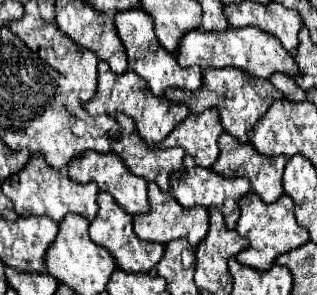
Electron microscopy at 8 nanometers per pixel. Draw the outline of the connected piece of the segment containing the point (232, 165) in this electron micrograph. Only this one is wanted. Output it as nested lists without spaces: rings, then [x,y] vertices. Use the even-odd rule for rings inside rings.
[[[223,133],[219,137],[219,147],[221,147],[221,155],[213,165],[213,171],[217,175],[221,175],[221,177],[247,177],[251,181],[253,191],[267,203],[273,203],[283,195],[283,171],[285,171],[285,163],[287,163],[287,159],[283,155],[273,157],[273,165],[271,165],[271,159],[259,155],[251,143],[241,143],[237,137],[231,137],[229,133]],[[269,177],[273,177],[273,183],[269,183],[271,181]]]

